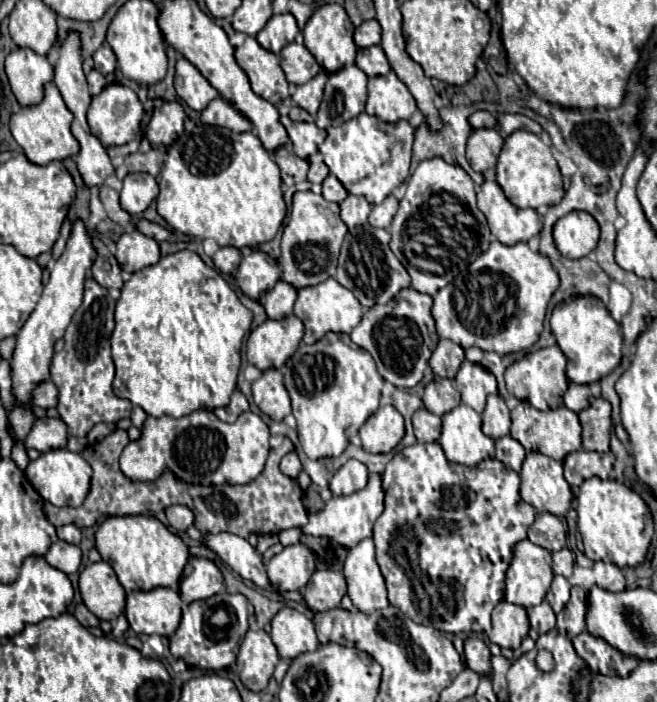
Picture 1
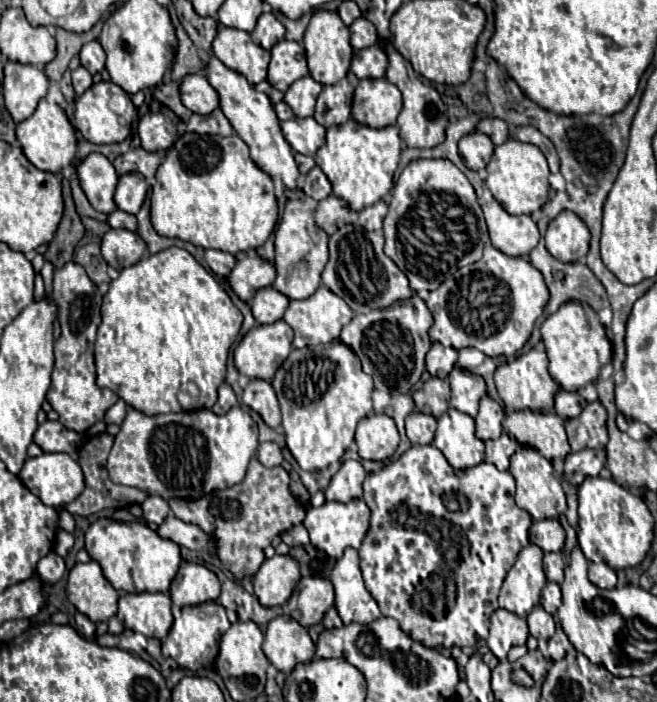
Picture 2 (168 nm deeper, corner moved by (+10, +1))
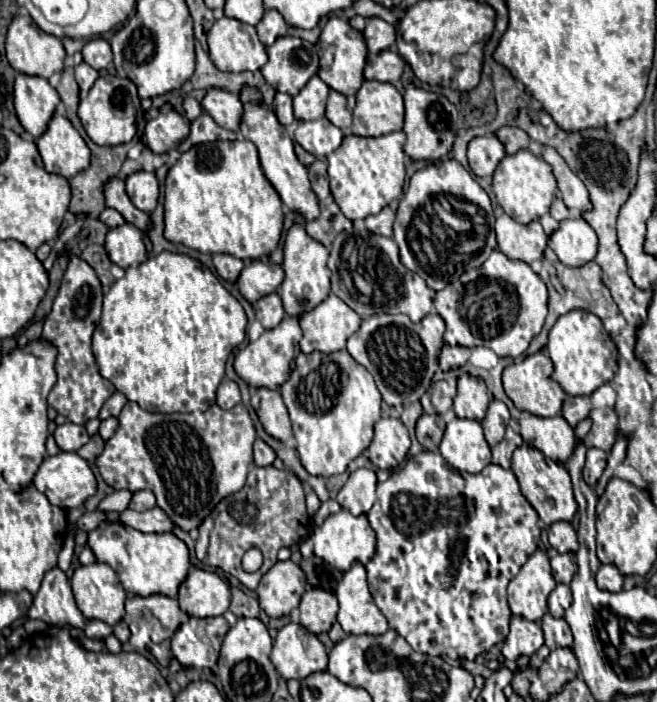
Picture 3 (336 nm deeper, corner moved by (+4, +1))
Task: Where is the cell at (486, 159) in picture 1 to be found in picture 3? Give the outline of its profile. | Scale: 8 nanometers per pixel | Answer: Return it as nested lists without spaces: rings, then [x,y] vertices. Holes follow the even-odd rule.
[[[494,134],[472,138],[468,144],[468,162],[476,176],[490,176],[504,156],[504,146]]]

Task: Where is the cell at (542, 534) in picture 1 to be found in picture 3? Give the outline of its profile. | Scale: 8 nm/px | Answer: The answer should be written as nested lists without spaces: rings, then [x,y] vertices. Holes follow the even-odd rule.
[[[554,522],[548,526],[548,540],[550,546],[556,548],[558,552],[574,552],[578,542],[576,542],[576,532],[570,522]]]

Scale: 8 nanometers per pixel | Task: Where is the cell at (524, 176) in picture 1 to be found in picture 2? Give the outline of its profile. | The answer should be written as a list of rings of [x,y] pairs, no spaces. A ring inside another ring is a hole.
[[[510,138],[502,146],[496,146],[494,156],[488,162],[486,170],[488,170],[486,186],[490,188],[492,196],[500,202],[500,206],[508,214],[514,214],[514,216],[532,214],[548,202],[548,192],[550,192],[548,176],[550,176],[550,170],[548,170],[546,158],[538,150],[538,146],[524,144],[524,142],[518,142],[514,138]]]

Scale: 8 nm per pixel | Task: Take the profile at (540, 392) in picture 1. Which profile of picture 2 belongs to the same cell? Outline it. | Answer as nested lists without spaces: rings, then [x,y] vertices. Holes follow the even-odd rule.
[[[530,350],[528,354],[520,354],[516,360],[502,364],[494,372],[496,388],[506,408],[510,410],[534,410],[534,412],[552,412],[554,410],[554,394],[560,386],[552,380],[548,372],[548,356],[544,350]]]

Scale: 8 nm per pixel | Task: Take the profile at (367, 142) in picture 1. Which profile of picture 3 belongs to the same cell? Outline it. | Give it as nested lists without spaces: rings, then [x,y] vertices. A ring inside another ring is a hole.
[[[402,130],[378,138],[362,138],[352,132],[346,132],[342,144],[332,154],[326,156],[330,190],[336,204],[346,214],[346,218],[356,220],[366,218],[370,214],[378,214],[392,200],[402,196],[406,178],[404,150],[402,150],[404,140],[406,134]]]

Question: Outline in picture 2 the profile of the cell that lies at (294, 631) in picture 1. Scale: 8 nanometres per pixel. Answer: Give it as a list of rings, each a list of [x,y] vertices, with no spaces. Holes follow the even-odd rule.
[[[278,616],[268,624],[262,652],[276,670],[290,674],[296,664],[310,662],[316,648],[304,626],[290,616]]]

